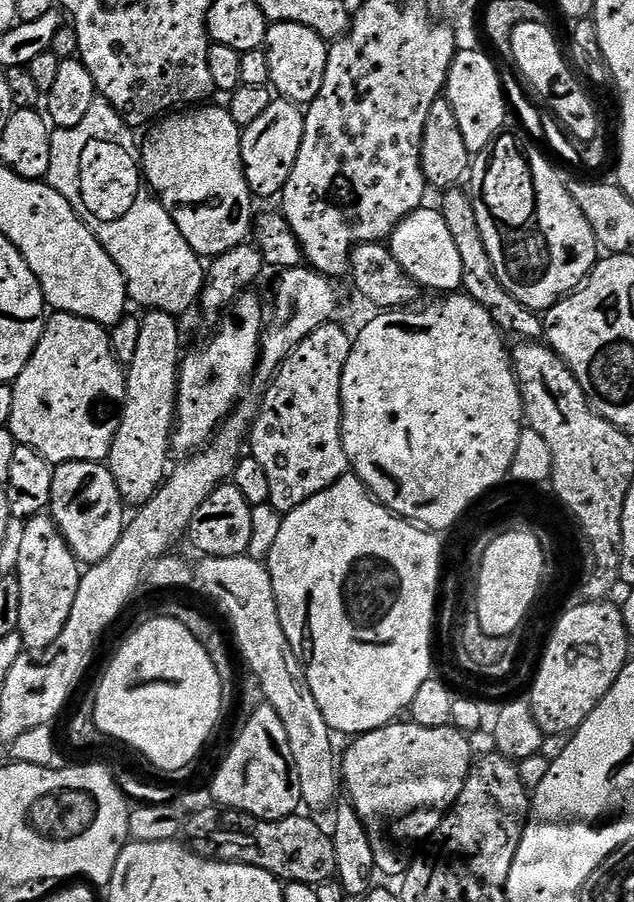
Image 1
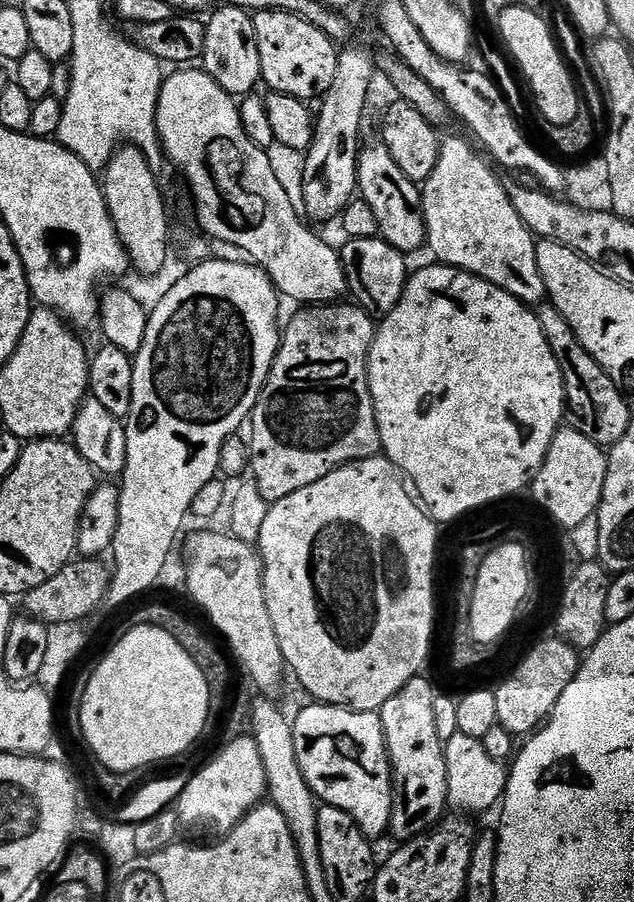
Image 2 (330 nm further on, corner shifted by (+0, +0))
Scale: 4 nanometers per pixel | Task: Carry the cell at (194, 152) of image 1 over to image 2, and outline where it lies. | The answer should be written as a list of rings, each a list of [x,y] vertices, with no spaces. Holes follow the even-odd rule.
[[[184,66],[165,75],[158,96],[156,129],[167,163],[173,164],[188,179],[192,204],[196,207],[196,220],[205,237],[213,241],[221,240],[232,248],[241,248],[253,265],[264,269],[281,297],[289,296],[300,306],[327,306],[339,301],[343,297],[340,295],[348,292],[339,251],[335,247],[332,249],[322,237],[315,236],[307,228],[309,225],[290,204],[286,191],[282,190],[265,149],[254,146],[254,142],[246,138],[237,101],[222,90],[222,86],[218,86],[218,82],[214,82],[203,67]]]

